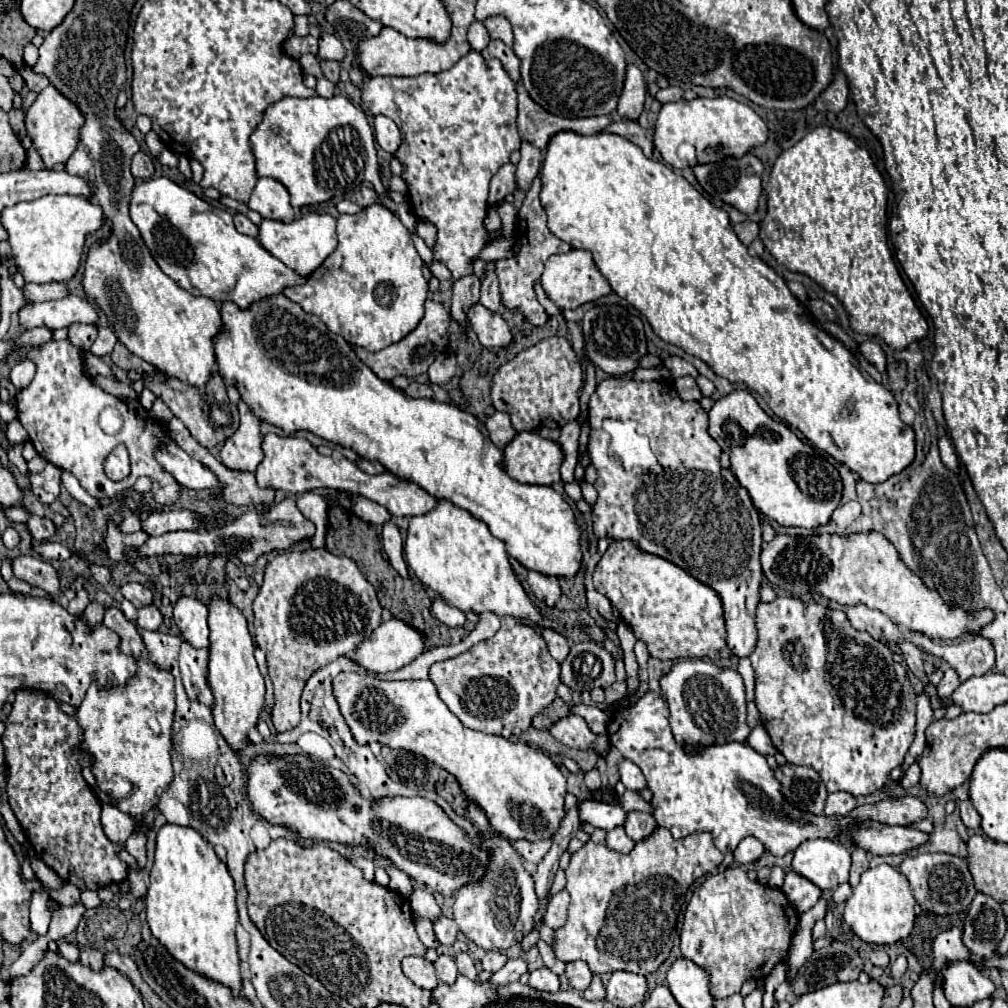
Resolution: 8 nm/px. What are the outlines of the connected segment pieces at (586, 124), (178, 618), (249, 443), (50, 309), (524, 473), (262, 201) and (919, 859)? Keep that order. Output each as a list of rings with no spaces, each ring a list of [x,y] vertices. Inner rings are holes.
[[[522,81],[516,83],[518,91],[518,115],[517,127],[520,131],[522,141],[532,143],[540,151],[548,145],[548,139],[556,131],[580,131],[582,135],[594,135],[596,131],[604,131],[610,125],[610,117],[600,115],[600,117],[586,117],[586,119],[568,119],[568,117],[558,117],[542,109],[528,91],[524,89]]]
[[[180,597],[174,605],[174,621],[182,631],[182,637],[192,647],[208,647],[208,609],[202,601],[194,597]]]
[[[238,403],[240,411],[240,427],[234,435],[226,439],[220,449],[222,463],[228,469],[238,471],[254,471],[264,457],[262,453],[262,433],[260,433],[260,419],[254,417],[246,403]]]
[[[68,295],[58,301],[44,301],[32,305],[28,303],[18,311],[18,319],[24,329],[34,329],[44,325],[56,331],[72,323],[96,323],[98,313],[86,299]]]
[[[516,433],[516,437],[506,445],[502,469],[520,483],[530,485],[552,485],[560,481],[560,463],[564,453],[556,441],[544,439],[538,433]]]
[[[260,177],[256,181],[248,207],[258,211],[264,219],[274,219],[284,223],[294,219],[294,209],[290,205],[288,189],[282,183],[276,183],[276,179]]]
[[[922,853],[914,857],[906,855],[900,865],[900,873],[908,879],[916,903],[930,915],[954,915],[966,911],[976,895],[974,881],[964,857],[948,853]]]

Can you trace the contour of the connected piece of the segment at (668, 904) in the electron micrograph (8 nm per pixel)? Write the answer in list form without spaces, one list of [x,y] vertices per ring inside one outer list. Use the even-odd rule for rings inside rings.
[[[658,827],[646,839],[636,841],[634,849],[624,855],[608,849],[606,845],[598,845],[588,841],[580,851],[572,855],[572,861],[566,869],[566,889],[570,893],[570,909],[566,925],[556,931],[554,953],[564,963],[582,959],[590,965],[592,973],[600,975],[606,971],[630,971],[648,975],[656,971],[664,959],[670,955],[676,917],[680,907],[684,905],[684,895],[688,887],[706,873],[712,873],[722,863],[724,855],[714,847],[712,837],[708,833],[692,833],[684,839],[674,839],[668,829]]]

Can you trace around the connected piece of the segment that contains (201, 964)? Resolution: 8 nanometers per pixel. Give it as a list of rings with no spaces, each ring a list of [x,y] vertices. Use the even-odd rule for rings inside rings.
[[[166,823],[158,831],[154,867],[146,897],[148,927],[168,953],[202,977],[230,987],[232,997],[238,997],[242,989],[242,975],[236,945],[238,911],[234,879],[198,831],[172,823]]]

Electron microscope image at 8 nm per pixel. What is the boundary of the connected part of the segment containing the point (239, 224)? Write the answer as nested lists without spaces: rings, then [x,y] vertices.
[[[236,213],[236,215],[234,215],[234,225],[236,225],[236,229],[238,229],[240,233],[250,235],[250,237],[258,237],[258,227],[256,227],[246,215],[242,215],[242,213]]]

